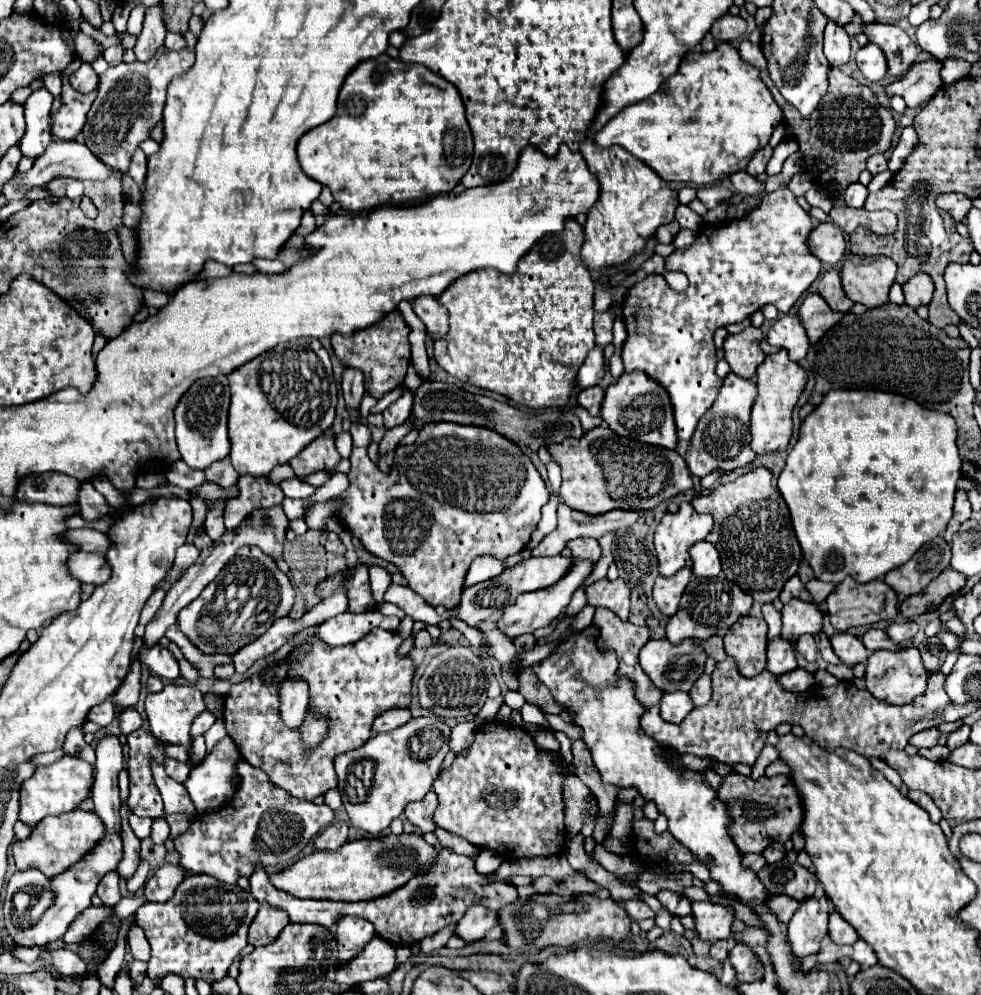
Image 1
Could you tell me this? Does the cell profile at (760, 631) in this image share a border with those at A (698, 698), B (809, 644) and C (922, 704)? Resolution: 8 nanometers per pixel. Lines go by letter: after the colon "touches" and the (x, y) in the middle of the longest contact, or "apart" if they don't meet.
A: apart
B: apart
C: touches (740, 672)

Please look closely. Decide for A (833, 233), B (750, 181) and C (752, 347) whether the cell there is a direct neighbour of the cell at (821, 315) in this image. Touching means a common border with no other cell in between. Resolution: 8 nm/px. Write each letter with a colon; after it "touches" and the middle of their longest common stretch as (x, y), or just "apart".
A: apart
B: apart
C: apart

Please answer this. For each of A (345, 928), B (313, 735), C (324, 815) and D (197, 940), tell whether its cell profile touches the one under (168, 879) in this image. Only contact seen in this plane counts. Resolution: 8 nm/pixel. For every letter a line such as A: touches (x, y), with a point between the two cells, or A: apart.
A: apart
B: apart
C: touches (182, 870)
D: touches (157, 901)

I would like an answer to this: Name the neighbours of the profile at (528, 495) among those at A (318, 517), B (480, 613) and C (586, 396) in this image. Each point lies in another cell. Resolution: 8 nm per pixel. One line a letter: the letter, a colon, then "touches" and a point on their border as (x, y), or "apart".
A: touches (343, 504)
B: touches (460, 597)
C: apart

